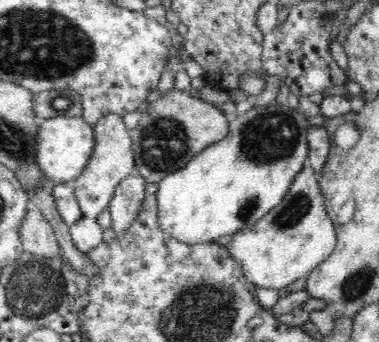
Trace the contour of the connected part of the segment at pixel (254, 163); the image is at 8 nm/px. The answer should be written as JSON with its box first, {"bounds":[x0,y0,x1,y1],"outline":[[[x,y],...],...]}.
{"bounds":[157,106,308,245],"outline":[[[287,106],[251,109],[228,123],[228,135],[158,182],[157,225],[188,245],[203,244],[252,227],[284,199],[308,158],[305,118]]]}

